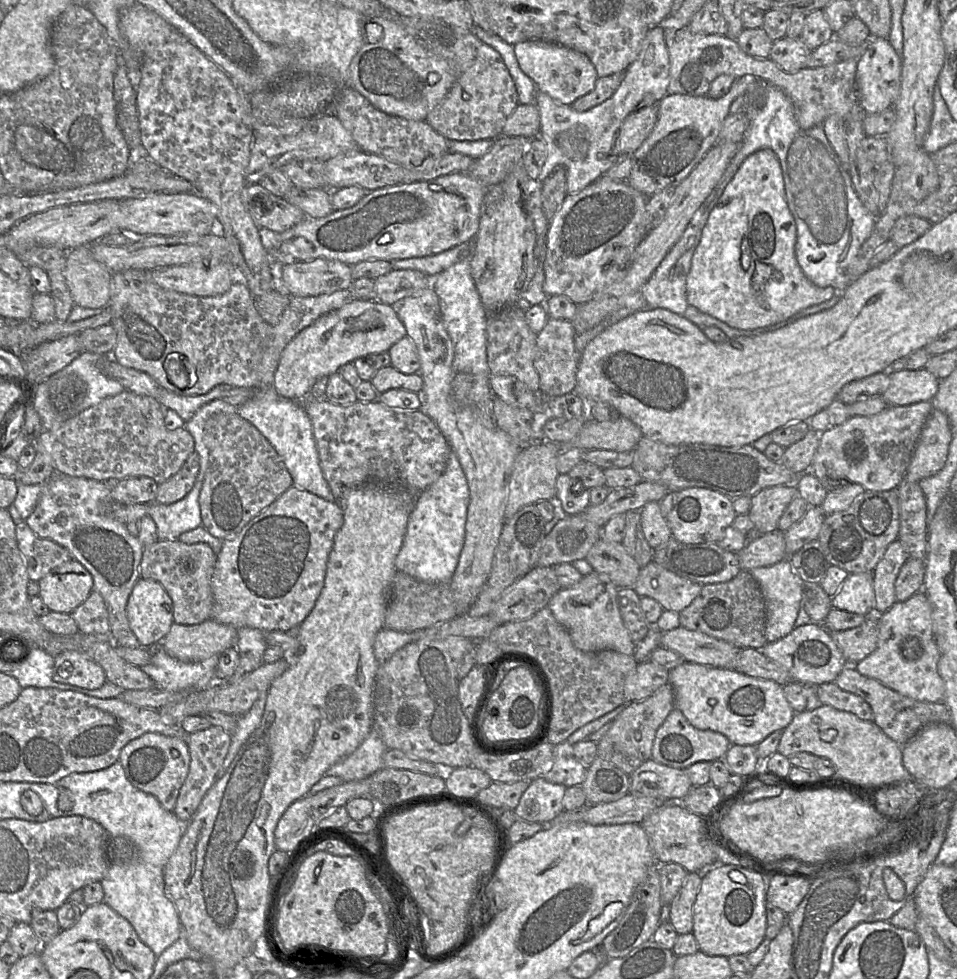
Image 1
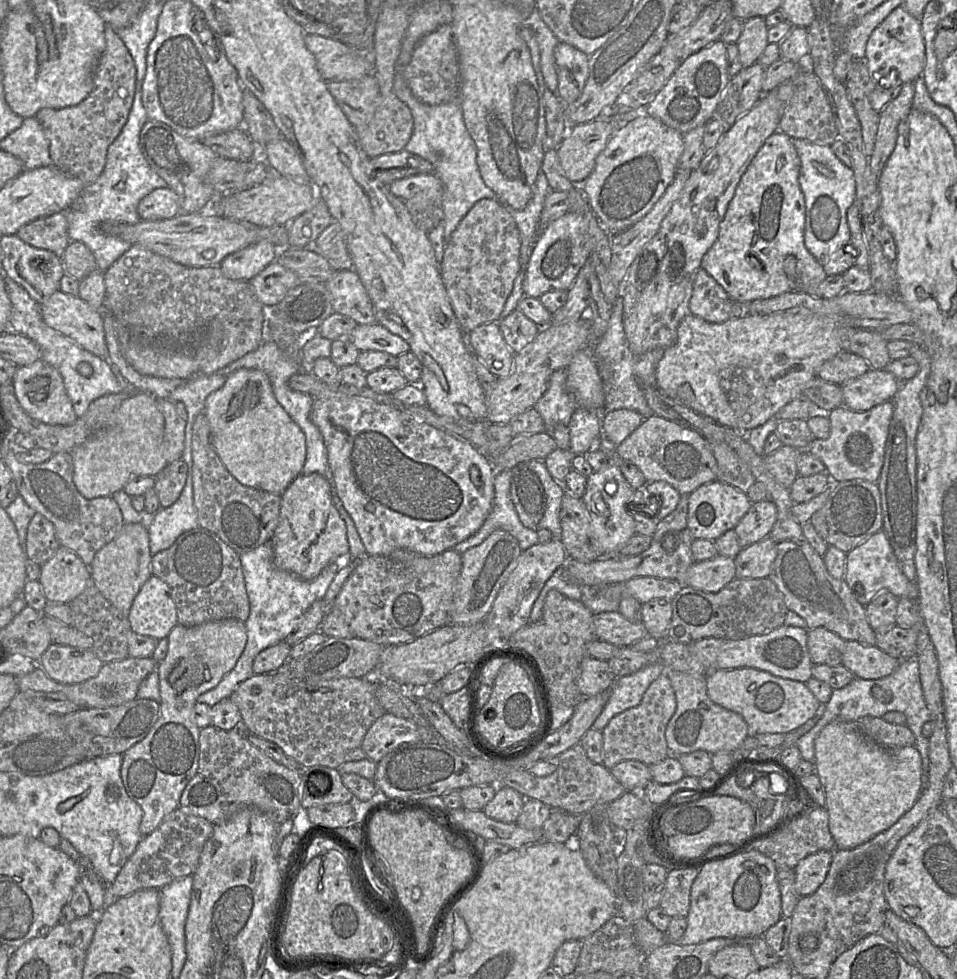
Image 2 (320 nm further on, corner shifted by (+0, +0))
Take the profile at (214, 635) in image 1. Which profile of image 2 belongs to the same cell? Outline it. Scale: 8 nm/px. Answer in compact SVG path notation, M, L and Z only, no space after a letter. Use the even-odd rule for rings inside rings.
M222 619L206 621L195 626L176 625L168 634L167 640L166 657L156 667L160 692L159 717L148 734L122 754L120 768L120 776L127 794L143 811L139 827L142 836L155 830L169 814L179 807L183 790L196 774L200 753L200 728L194 722L194 705L199 695L216 687L233 669L245 648L247 630L245 623L238 619Z

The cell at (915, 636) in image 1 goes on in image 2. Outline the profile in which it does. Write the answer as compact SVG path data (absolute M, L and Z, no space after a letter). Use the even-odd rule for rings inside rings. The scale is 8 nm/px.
M846 641L842 665L855 677L879 679L890 675L901 661L882 651L876 645L864 645L857 641Z

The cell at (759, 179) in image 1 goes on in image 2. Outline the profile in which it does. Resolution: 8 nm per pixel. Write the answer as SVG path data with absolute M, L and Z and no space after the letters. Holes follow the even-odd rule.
M780 130L769 136L742 175L720 223L717 240L702 258L701 268L740 303L767 299L789 291L806 292L827 276L804 244L806 214L804 195L798 181L800 165L793 138Z

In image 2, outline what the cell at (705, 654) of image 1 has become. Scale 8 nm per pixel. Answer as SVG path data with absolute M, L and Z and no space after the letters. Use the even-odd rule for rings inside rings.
M618 611L593 615L597 639L617 647L630 646L632 642L649 636L642 621L631 622Z

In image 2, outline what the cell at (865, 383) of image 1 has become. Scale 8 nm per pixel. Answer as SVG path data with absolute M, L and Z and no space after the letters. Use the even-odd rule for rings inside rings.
M841 351L821 365L818 377L837 385L843 385L845 382L866 373L869 369L868 362L861 356Z

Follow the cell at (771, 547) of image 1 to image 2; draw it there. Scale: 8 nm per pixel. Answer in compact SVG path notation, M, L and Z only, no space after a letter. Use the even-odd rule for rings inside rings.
M717 555L709 560L695 561L679 582L705 592L718 592L735 577L734 558Z

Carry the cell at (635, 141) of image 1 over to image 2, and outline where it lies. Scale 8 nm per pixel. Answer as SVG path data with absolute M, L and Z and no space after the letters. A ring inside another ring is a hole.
M601 118L574 125L569 130L556 150L562 172L570 182L581 185L589 177L596 158L615 131L612 121Z

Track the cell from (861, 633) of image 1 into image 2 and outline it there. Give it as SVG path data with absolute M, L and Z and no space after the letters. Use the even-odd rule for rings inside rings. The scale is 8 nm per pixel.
M824 627L809 630L807 646L813 664L842 665L845 642Z

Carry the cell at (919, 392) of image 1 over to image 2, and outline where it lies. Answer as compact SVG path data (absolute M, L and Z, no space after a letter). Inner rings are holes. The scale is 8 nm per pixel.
M870 368L866 373L840 385L843 405L853 411L866 411L891 401L902 382L885 369Z

